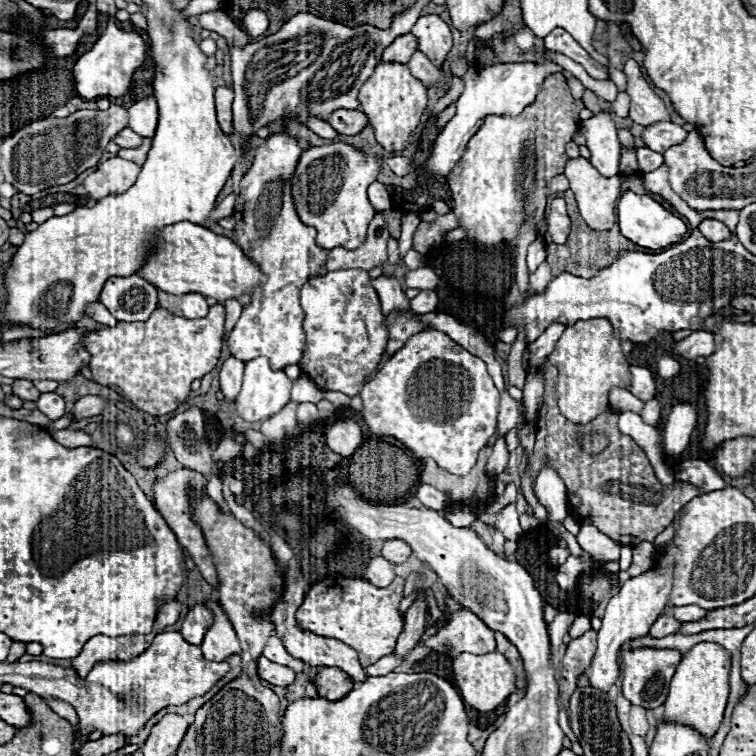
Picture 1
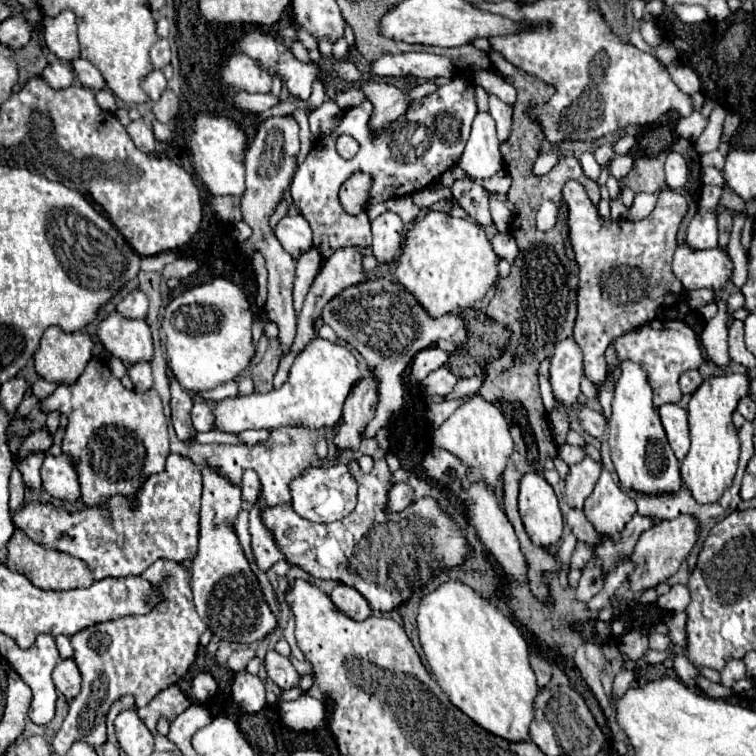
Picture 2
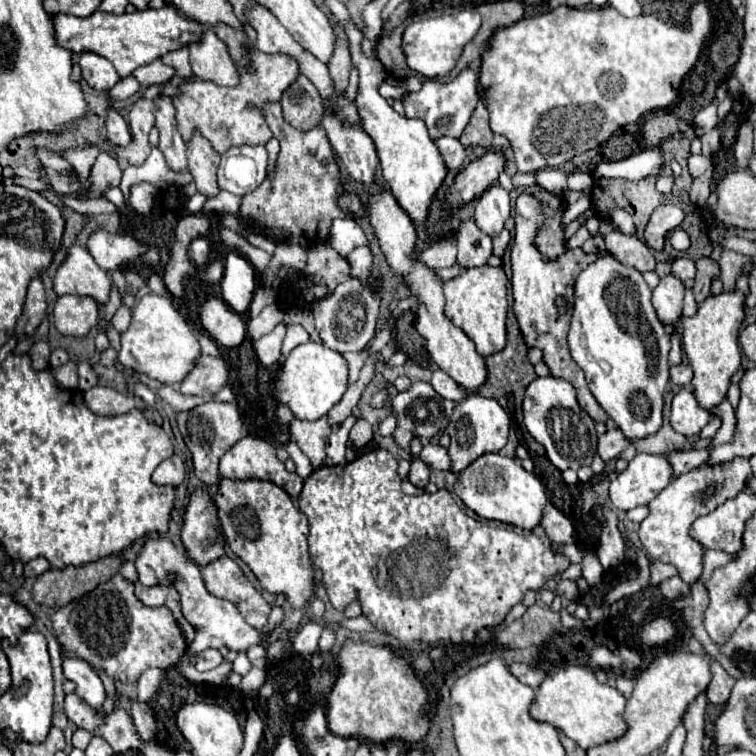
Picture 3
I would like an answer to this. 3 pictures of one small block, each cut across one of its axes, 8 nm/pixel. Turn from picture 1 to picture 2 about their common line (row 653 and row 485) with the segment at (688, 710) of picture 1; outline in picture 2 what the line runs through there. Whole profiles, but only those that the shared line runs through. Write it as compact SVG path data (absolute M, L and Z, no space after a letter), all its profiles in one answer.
M714 374L700 384L688 402L690 450L682 460L680 474L698 502L716 502L730 486L740 454L738 432L732 424L732 412L740 398L748 396L748 380L744 374Z

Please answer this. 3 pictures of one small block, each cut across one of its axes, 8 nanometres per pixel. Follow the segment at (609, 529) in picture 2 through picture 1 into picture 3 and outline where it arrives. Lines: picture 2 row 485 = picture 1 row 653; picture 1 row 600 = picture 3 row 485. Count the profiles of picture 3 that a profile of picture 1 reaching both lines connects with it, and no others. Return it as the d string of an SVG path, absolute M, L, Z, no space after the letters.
M638 454L628 468L610 482L610 502L618 510L632 510L656 498L672 480L666 456Z

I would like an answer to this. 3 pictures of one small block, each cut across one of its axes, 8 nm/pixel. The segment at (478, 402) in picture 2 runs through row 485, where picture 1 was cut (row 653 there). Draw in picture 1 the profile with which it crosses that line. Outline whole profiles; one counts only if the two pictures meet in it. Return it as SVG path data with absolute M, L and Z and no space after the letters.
M488 652L488 654L460 654L452 660L452 671L454 683L464 698L466 704L470 704L472 708L480 710L480 712L488 712L494 710L496 706L500 706L514 690L514 668L510 666L510 662L506 660L504 654L500 652Z

